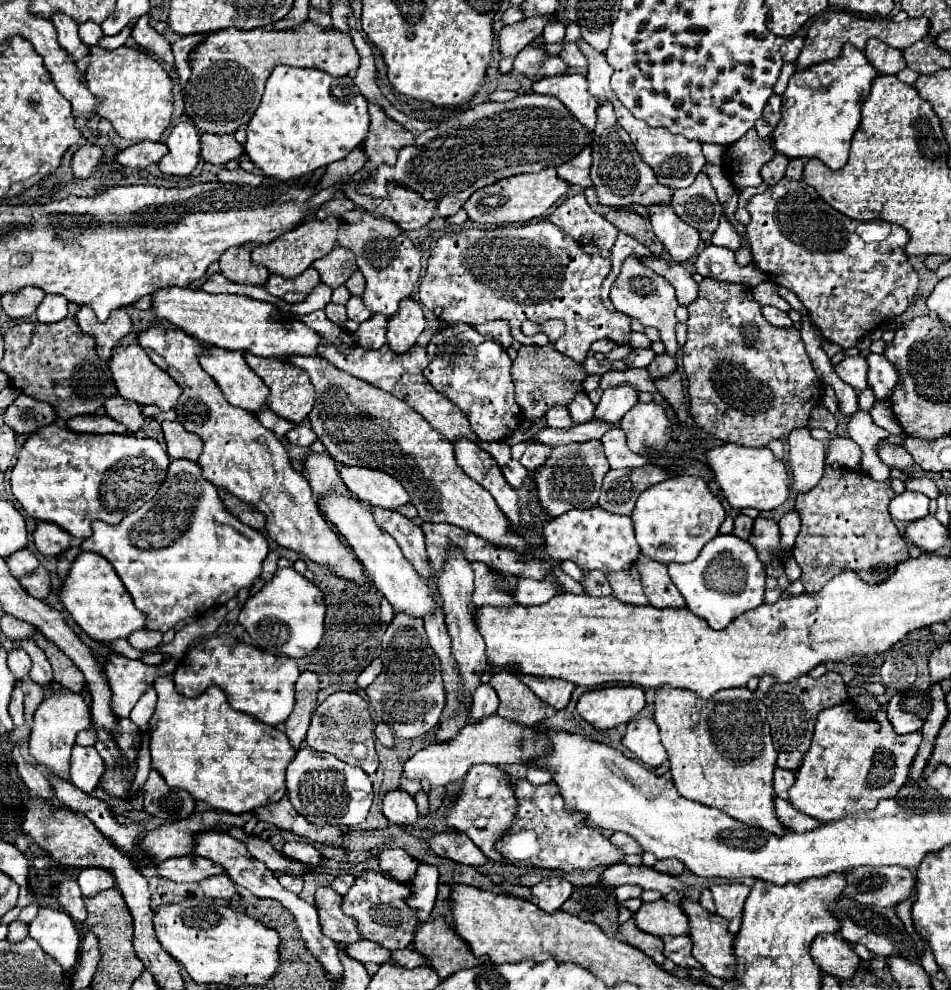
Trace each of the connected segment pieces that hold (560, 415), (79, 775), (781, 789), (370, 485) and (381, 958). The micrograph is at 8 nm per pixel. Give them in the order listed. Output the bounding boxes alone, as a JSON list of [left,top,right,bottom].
[[545,407,573,429],[71,745,105,793],[773,769,795,799],[341,465,409,509],[345,939,391,965]]

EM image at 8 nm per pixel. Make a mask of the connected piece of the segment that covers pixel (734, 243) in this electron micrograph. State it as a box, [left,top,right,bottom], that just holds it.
[711,217,741,251]

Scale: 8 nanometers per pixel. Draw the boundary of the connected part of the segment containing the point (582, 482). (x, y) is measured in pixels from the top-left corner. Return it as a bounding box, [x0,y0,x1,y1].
[535,441,609,517]

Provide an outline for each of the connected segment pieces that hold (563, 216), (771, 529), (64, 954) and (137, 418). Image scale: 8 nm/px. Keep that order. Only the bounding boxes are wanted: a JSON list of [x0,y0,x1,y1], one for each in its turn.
[[549,193,619,249],[749,517,781,565],[29,909,79,971],[105,395,143,431]]

